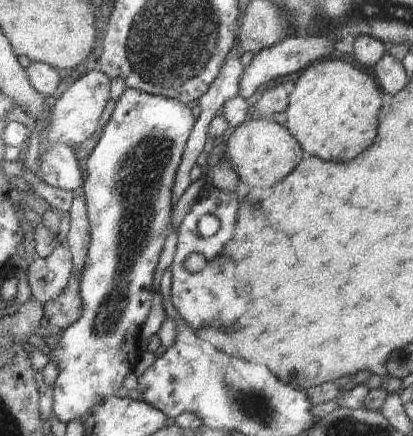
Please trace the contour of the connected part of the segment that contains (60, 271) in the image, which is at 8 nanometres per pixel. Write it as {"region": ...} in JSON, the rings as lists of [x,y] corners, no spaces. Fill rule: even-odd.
{"region":[[[66,243],[57,245],[46,259],[34,259],[27,277],[35,300],[44,305],[58,298],[68,285],[72,268],[73,257]]]}

